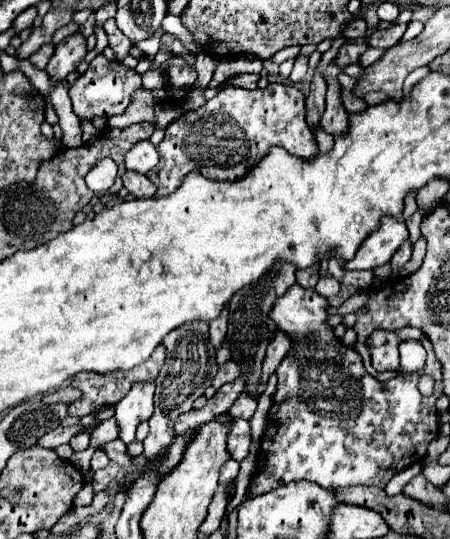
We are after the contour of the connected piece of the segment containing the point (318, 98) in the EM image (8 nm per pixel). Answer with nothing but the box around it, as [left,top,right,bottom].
[306,37,346,129]

